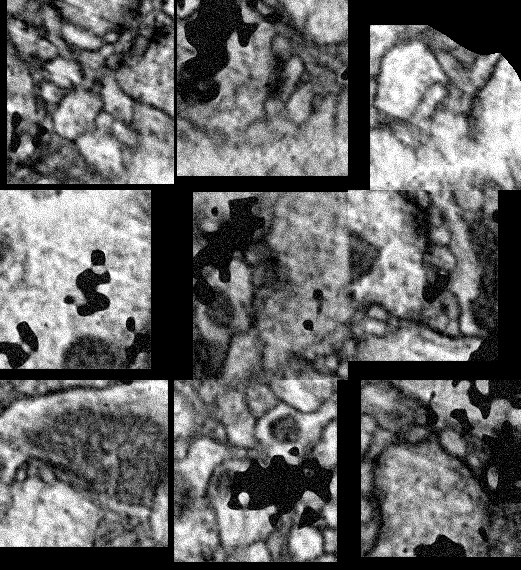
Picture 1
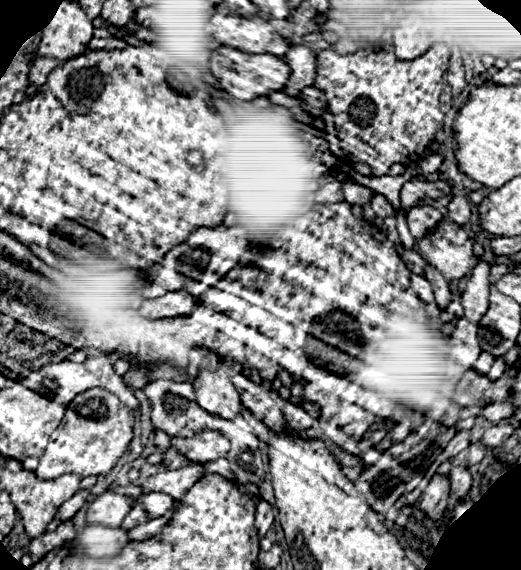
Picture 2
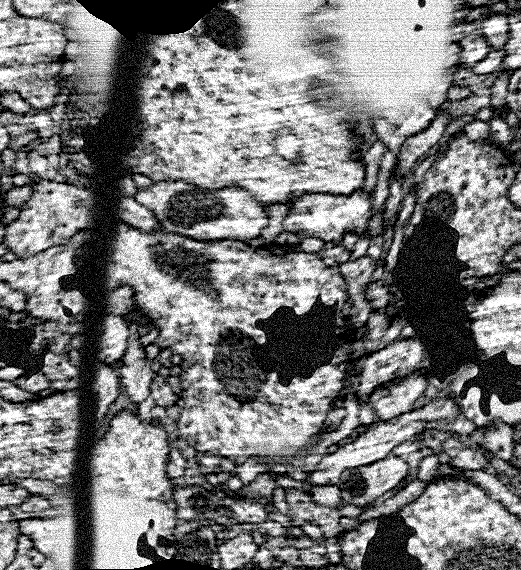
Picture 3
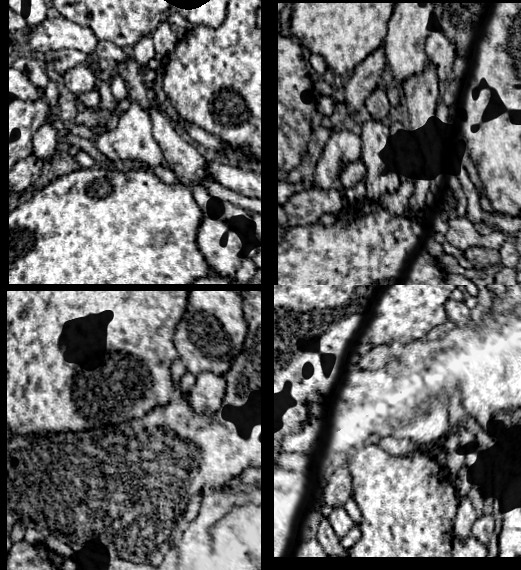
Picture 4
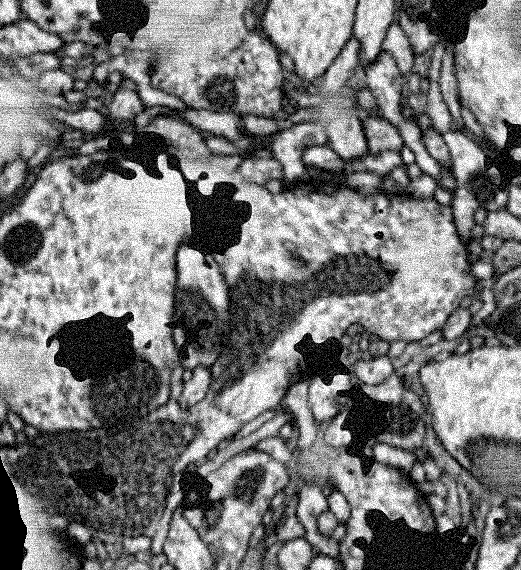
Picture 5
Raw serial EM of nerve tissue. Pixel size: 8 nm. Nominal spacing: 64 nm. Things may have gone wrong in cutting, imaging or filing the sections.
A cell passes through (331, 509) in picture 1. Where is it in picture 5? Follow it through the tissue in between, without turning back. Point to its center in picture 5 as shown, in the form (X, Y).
(327, 523)

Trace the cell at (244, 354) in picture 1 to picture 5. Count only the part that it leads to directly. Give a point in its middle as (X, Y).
(195, 391)

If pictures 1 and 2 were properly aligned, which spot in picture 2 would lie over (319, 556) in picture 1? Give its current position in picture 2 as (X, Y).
(113, 524)

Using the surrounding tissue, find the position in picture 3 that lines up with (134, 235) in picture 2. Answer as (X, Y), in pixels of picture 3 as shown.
(167, 147)

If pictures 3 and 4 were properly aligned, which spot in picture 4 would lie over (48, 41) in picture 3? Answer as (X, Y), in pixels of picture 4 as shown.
(24, 554)

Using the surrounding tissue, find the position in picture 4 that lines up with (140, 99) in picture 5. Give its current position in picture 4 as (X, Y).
(151, 112)

